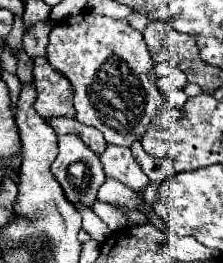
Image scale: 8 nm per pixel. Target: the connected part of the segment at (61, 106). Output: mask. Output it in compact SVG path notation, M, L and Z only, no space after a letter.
M38 56L32 62L34 86L38 90L36 112L46 120L52 116L74 118L76 110L72 108L72 86L68 80L48 64L46 56Z

